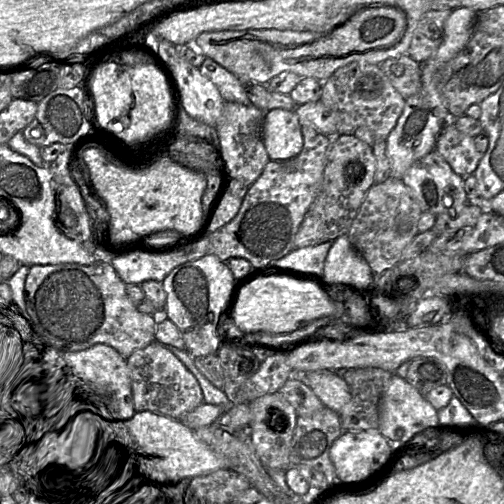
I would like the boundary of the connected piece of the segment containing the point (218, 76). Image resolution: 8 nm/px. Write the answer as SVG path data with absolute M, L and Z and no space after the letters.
M206 58L199 67L201 74L218 89L225 102L250 104L239 77L229 72L211 58Z

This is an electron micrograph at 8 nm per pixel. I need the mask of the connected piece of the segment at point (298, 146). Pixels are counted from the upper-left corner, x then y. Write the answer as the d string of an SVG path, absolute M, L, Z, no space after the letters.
M294 110L266 111L263 140L270 160L286 161L299 155L303 148L303 135Z

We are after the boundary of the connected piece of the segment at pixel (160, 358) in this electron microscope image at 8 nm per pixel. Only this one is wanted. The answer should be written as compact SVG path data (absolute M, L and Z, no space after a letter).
M153 342L132 353L126 359L138 414L153 413L181 420L203 403L228 406L223 390L216 388L196 368L194 358L187 352Z

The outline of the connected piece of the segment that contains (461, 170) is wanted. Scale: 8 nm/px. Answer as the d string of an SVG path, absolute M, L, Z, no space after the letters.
M448 122L440 132L435 150L462 178L474 174L484 156L476 149L474 137L459 131L453 122Z

